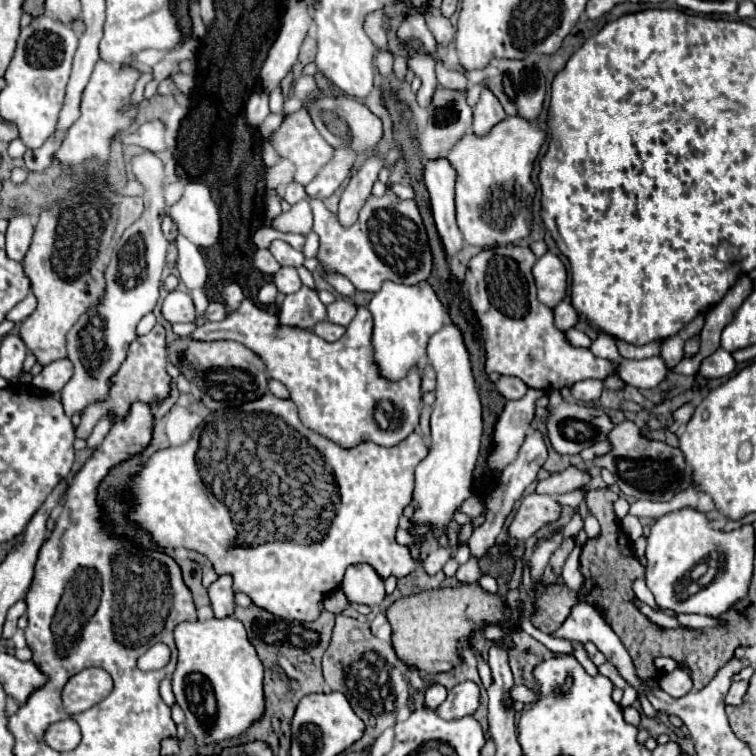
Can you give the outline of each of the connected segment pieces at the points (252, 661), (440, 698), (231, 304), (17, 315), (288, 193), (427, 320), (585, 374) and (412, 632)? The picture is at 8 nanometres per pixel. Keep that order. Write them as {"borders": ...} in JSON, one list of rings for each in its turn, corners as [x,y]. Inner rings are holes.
{"borders":[[[[225,617],[179,623],[175,627],[175,645],[179,659],[171,677],[171,689],[185,713],[187,731],[197,745],[217,745],[237,739],[263,717],[263,665],[241,621]]],[[[437,683],[437,685],[427,689],[427,693],[425,693],[425,707],[427,709],[437,709],[445,701],[445,697],[447,697],[447,689]]],[[[229,283],[225,289],[223,289],[223,301],[225,305],[229,307],[229,311],[237,311],[239,309],[239,303],[243,301],[243,291],[237,283]]],[[[27,295],[21,303],[17,303],[9,313],[7,313],[7,319],[13,321],[13,323],[21,323],[23,319],[27,319],[33,311],[35,311],[35,305],[37,305],[37,299],[33,295]]],[[[289,183],[283,197],[285,197],[285,201],[287,201],[289,205],[295,205],[297,201],[305,199],[305,189],[303,189],[303,185],[299,185],[299,183]]],[[[427,281],[417,285],[399,285],[399,283],[383,283],[381,291],[377,291],[369,303],[369,311],[373,315],[373,357],[379,367],[379,375],[387,381],[403,379],[413,367],[421,369],[423,357],[427,357],[427,343],[435,331],[443,327],[445,309],[437,299],[435,291]]],[[[499,245],[495,249],[485,249],[469,261],[469,275],[475,281],[475,291],[473,295],[469,295],[469,305],[481,325],[481,341],[485,347],[485,371],[519,377],[527,387],[543,389],[543,391],[571,387],[583,379],[601,379],[601,381],[607,379],[609,375],[615,373],[617,363],[599,359],[589,349],[571,347],[565,341],[563,331],[555,329],[553,311],[547,305],[537,301],[535,279],[531,275],[531,267],[535,261],[537,257],[533,255],[533,251],[521,245]]],[[[461,585],[455,589],[435,589],[429,593],[419,593],[419,595],[407,595],[397,599],[387,611],[387,621],[391,625],[391,645],[395,649],[395,655],[399,655],[399,659],[409,665],[409,667],[417,667],[417,671],[421,673],[441,673],[441,671],[449,671],[455,665],[459,665],[461,661],[461,651],[467,647],[469,641],[469,633],[471,629],[483,629],[485,623],[497,623],[501,625],[501,617],[505,619],[503,623],[507,623],[511,619],[511,615],[515,615],[515,611],[511,611],[509,607],[503,605],[503,597],[501,595],[491,595],[487,591],[483,591],[479,585]]]]}

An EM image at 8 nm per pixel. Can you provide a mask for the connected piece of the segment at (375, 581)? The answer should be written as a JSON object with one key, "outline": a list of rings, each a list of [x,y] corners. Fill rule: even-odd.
{"outline":[[[363,563],[363,565],[353,565],[345,571],[343,583],[339,587],[345,597],[353,603],[365,603],[369,607],[379,605],[385,597],[383,589],[383,579],[377,575],[377,571]]]}

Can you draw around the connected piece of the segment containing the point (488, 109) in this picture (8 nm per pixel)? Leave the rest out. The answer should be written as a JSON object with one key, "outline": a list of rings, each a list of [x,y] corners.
{"outline":[[[483,89],[481,99],[477,101],[477,105],[473,109],[473,133],[487,135],[487,131],[491,131],[491,127],[495,127],[505,117],[507,115],[505,115],[501,103],[497,101],[497,97],[489,89]]]}

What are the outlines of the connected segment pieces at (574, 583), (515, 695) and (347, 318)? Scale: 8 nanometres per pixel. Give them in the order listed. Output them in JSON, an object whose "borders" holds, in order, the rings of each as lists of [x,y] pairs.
{"borders":[[[[575,547],[573,551],[571,551],[571,555],[569,555],[569,559],[565,561],[565,565],[563,565],[563,581],[565,581],[565,585],[571,589],[571,591],[575,591],[575,593],[579,593],[581,591],[581,587],[583,587],[583,575],[581,575],[581,571],[579,571],[579,553],[581,553],[581,547]]],[[[515,685],[515,687],[511,687],[509,697],[515,699],[515,701],[519,701],[519,703],[533,703],[533,701],[537,701],[537,695],[535,695],[531,689],[523,687],[523,685]]],[[[337,299],[335,303],[331,303],[327,307],[327,319],[331,323],[343,325],[343,327],[347,327],[353,321],[355,313],[357,313],[357,307],[349,299]]]]}

